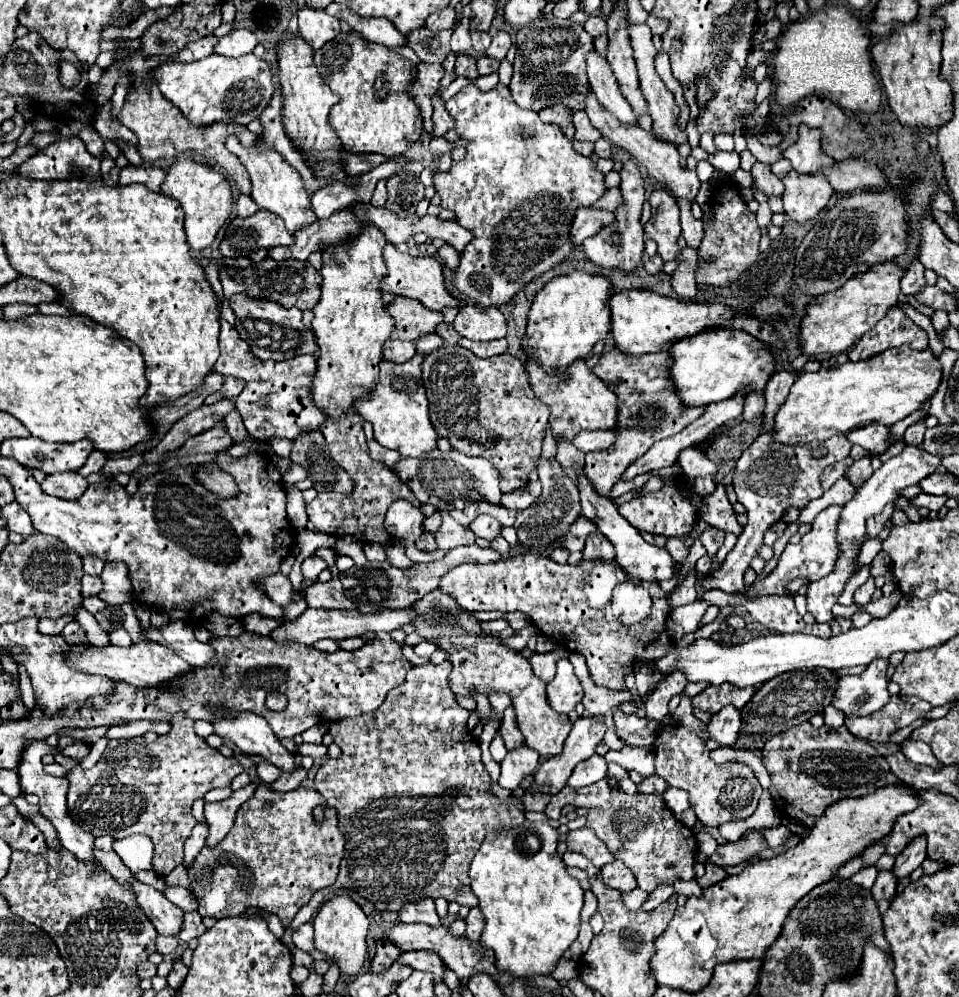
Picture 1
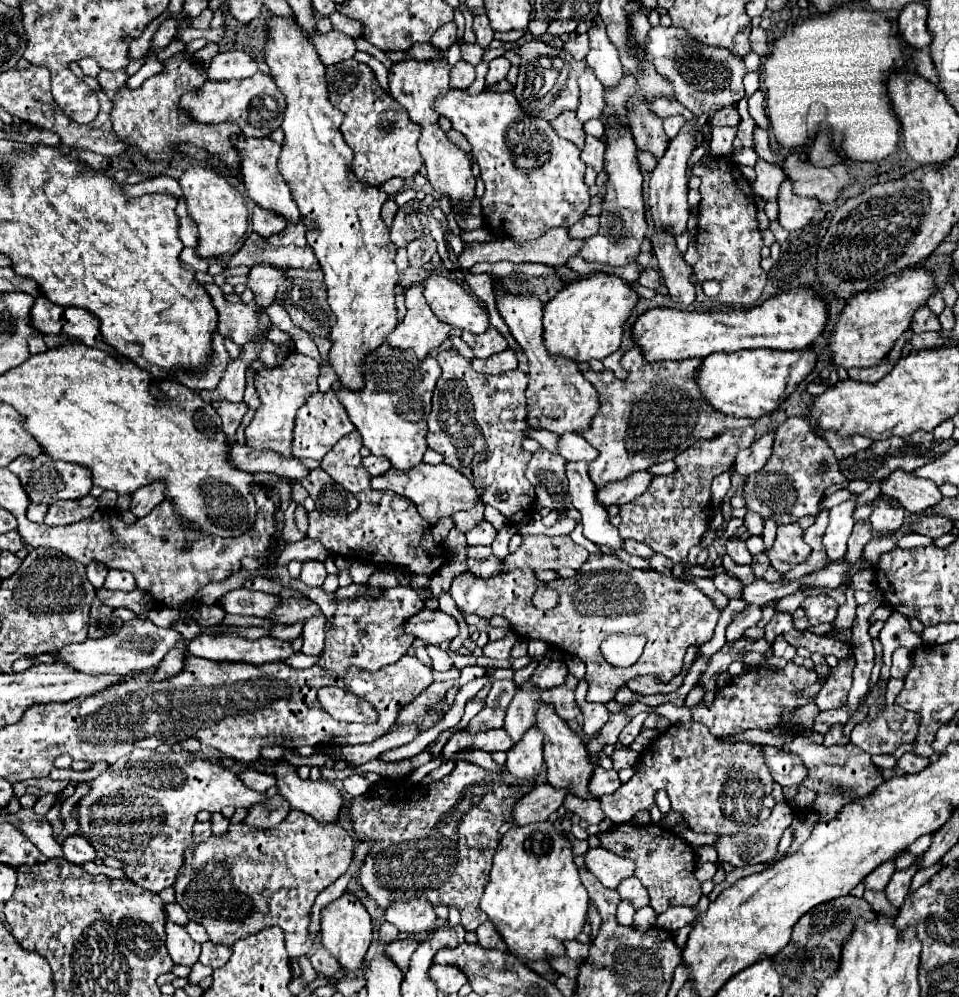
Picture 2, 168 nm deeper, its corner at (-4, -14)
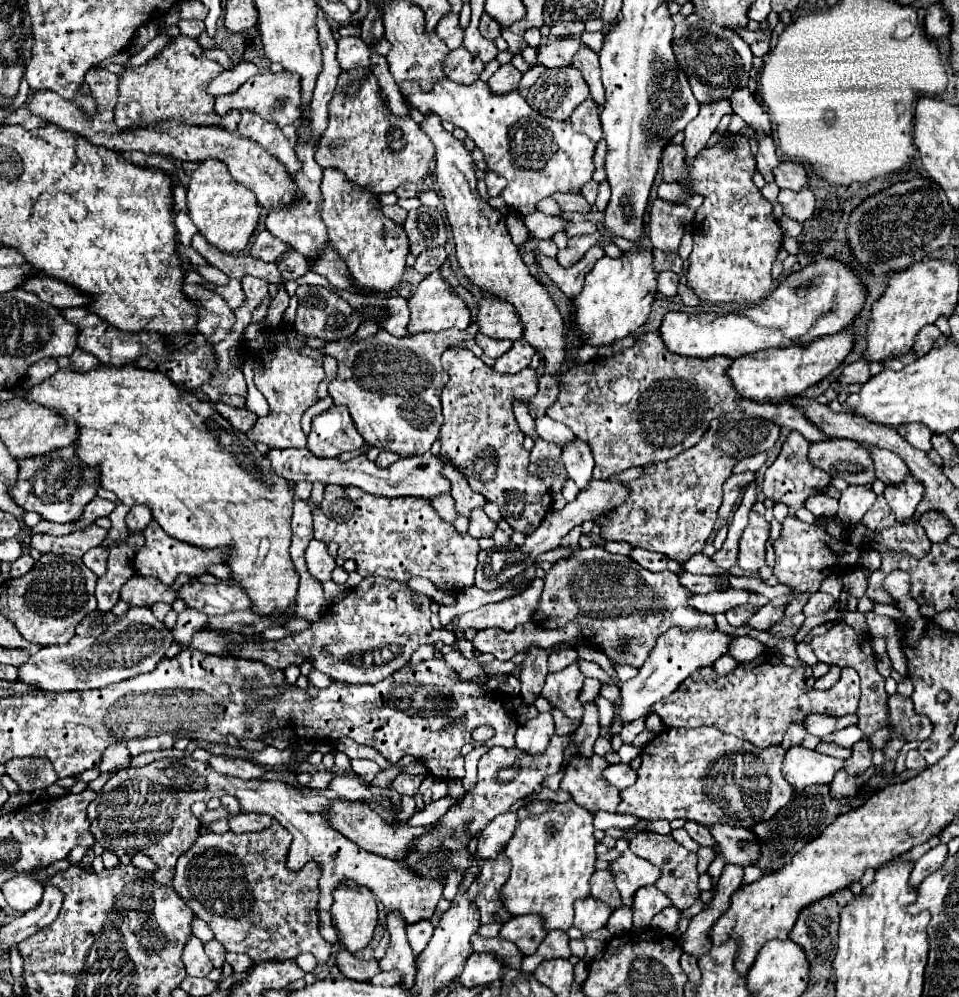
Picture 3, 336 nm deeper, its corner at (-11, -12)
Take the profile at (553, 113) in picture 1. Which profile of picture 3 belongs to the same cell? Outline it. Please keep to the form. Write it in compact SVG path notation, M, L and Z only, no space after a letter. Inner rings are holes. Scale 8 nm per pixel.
M586 99L572 115L570 115L570 125L578 133L588 135L594 143L602 139L602 129L600 129L600 109L592 99Z

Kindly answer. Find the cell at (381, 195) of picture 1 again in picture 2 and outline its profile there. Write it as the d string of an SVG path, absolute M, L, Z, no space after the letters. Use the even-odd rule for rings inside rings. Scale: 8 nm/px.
M387 199L387 201L385 201L385 205L383 205L383 209L381 209L381 217L383 217L383 221L385 221L387 227L391 227L397 209L399 209L399 205L397 205L393 199Z

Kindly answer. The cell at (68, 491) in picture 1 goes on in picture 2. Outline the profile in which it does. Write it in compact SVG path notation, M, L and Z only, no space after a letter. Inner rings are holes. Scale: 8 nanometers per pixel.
M85 495L85 497L75 499L75 501L59 501L59 503L49 507L45 523L49 527L71 525L71 523L77 523L81 519L91 517L97 511L97 507L99 507L97 499L91 495Z

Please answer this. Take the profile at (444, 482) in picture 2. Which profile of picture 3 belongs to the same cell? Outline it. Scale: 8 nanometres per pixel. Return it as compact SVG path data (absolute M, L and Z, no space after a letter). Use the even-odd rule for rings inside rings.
M306 447L304 449L270 449L266 457L272 463L272 469L276 475L288 479L288 481L310 481L310 483L336 483L342 487L356 485L366 493L372 495L382 495L382 497L404 497L404 495L414 495L414 497L424 497L432 501L440 493L450 493L450 481L442 475L442 461L432 455L424 453L420 457L404 457L392 463L388 469L376 467L376 463L368 461L366 455L358 455L348 463L340 463L338 459L322 459L312 455Z

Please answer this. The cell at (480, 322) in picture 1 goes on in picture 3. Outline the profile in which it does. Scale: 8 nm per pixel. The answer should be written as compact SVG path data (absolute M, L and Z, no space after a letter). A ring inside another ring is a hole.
M478 333L474 339L484 349L484 355L488 355L492 359L504 355L512 347L512 341L508 341L508 339L492 339L492 337L484 337L482 333Z

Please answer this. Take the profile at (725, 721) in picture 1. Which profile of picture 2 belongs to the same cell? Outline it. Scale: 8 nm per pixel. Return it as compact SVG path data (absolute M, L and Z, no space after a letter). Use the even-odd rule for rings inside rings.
M765 747L763 755L765 755L765 763L771 769L773 779L781 787L801 785L807 779L807 767L805 763L801 763L797 755L789 755L787 751L777 747Z

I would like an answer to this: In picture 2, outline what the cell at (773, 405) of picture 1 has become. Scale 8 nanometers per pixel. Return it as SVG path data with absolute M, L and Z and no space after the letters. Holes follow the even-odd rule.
M773 433L763 435L759 441L753 443L753 447L739 451L733 469L743 477L757 473L769 459L769 453L771 453L771 447L773 447L773 437L775 437Z

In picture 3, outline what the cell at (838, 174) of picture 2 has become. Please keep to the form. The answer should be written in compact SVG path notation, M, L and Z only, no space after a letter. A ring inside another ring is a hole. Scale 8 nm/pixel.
M784 161L782 165L778 165L774 169L774 177L776 177L776 185L780 189L802 191L802 189L810 187L808 173L806 173L804 165L798 163L798 161Z

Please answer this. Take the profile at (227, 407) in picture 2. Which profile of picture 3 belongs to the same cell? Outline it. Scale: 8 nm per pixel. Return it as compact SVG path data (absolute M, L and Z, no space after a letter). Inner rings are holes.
M216 403L214 405L214 409L222 415L222 417L226 417L240 433L246 433L254 423L256 423L256 415L252 413L252 411L248 411L246 407L242 407L242 409L238 409L238 407L232 407L232 405L226 405L226 403Z

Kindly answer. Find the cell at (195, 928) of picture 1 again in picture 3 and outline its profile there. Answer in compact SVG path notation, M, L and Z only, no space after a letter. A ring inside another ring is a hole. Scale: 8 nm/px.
M226 953L226 963L232 965L234 973L244 973L248 969L248 965L252 965L250 957L244 957L244 953Z

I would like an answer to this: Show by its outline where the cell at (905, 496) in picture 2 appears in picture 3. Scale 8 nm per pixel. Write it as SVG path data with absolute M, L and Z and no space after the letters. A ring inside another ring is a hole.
M870 445L868 449L872 449L878 479L884 481L886 485L892 485L892 487L902 485L902 479L906 479L910 475L908 465L904 465L904 461L888 449L880 449L880 447L874 447L874 445Z

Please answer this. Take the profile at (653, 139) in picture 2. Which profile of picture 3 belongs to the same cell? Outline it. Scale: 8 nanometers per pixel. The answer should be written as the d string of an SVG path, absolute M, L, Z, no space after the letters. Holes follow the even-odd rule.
M728 133L728 137L714 147L702 149L688 169L684 165L684 147L670 141L662 151L660 165L664 181L688 181L692 183L692 193L700 193L706 199L706 203L702 203L702 219L694 219L692 223L694 249L686 273L688 285L696 295L712 303L760 303L768 297L772 287L770 267L778 255L782 231L772 215L772 205L752 181L756 163L748 139Z

